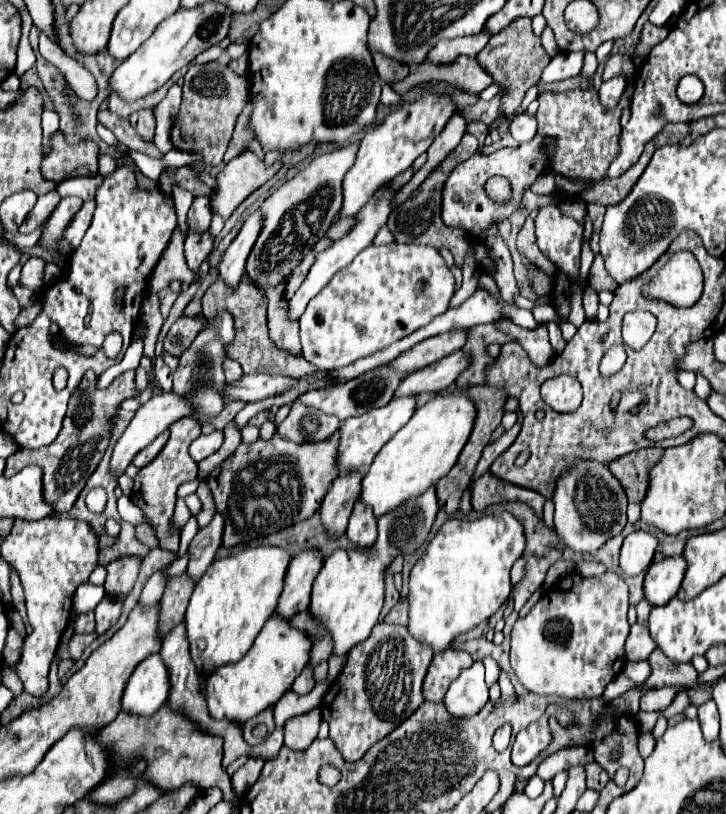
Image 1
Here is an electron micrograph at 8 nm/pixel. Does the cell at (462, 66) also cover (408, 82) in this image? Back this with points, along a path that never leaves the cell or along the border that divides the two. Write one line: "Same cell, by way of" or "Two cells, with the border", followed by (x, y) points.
Same cell, by way of (436, 74)

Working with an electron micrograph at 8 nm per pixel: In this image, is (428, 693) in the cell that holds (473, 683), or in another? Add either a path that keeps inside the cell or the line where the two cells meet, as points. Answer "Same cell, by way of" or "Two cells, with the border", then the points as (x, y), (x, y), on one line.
Two cells, with the border (443, 702), (451, 683), (465, 669), (471, 667), (474, 660)

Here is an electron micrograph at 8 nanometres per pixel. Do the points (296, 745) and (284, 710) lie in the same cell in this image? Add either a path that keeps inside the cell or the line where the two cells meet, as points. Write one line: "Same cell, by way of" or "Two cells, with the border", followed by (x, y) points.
Two cells, with the border (284, 728), (285, 723), (289, 719), (298, 717), (299, 715), (304, 715), (305, 713), (312, 711), (313, 709), (320, 708)

